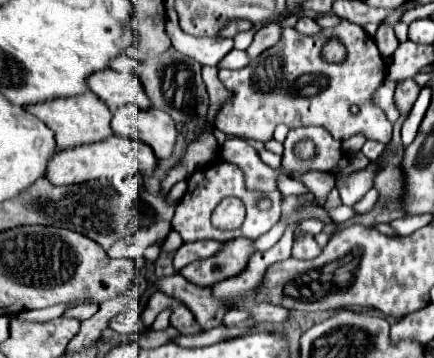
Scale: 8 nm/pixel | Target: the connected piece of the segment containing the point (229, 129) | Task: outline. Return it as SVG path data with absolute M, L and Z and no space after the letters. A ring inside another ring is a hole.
M340 19L336 27L322 29L314 37L298 33L294 27L282 27L282 39L272 47L252 59L244 69L228 71L220 69L220 81L234 95L224 103L216 117L216 129L242 137L268 141L276 125L286 123L290 129L304 125L320 125L334 139L348 139L356 133L366 135L380 143L390 143L392 123L386 119L384 111L372 103L372 93L382 85L386 77L386 63L370 35L356 23ZM338 37L348 51L352 51L352 61L328 65L320 59L320 47L326 39ZM350 105L358 105L360 111L352 113Z

